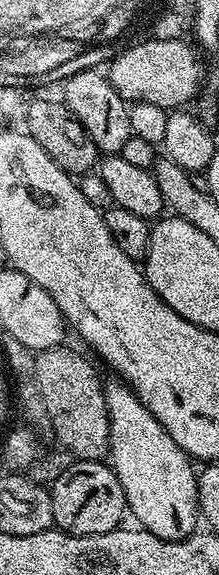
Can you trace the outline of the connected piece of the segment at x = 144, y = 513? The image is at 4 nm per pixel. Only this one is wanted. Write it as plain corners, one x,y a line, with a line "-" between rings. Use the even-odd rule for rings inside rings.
120,379
104,385
105,405
109,411
109,450
108,459
111,461
113,472
119,478
119,486
125,491
125,506
130,517
134,516
136,523
146,532
155,534
155,538
164,540
185,540
198,531
199,511
197,505
198,473
191,457
180,448
163,430
163,426
153,417
151,410
143,406
143,402
134,394
133,389

